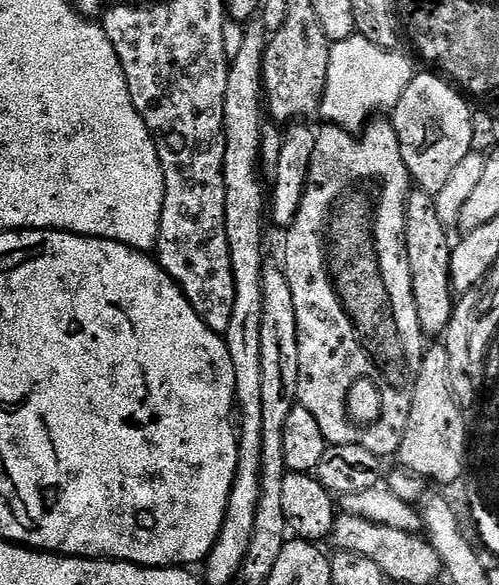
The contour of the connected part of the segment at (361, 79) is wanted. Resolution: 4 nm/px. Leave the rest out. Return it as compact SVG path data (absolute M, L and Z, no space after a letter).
M358 33L345 41L331 43L328 76L325 77L318 114L324 115L328 124L359 133L376 113L390 112L399 104L413 78L411 63L401 52L399 49L377 45Z

